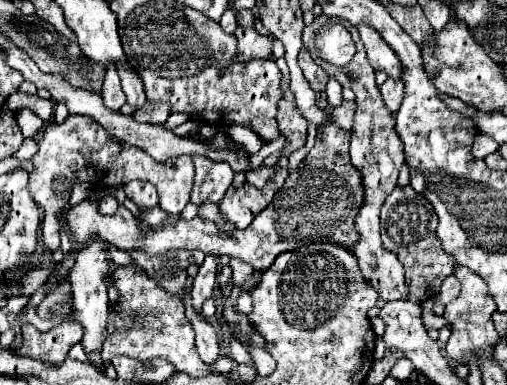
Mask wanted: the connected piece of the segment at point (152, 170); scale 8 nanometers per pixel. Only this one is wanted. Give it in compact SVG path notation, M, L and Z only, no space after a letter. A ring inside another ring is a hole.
M71 114L63 124L51 122L39 138L39 152L33 156L35 172L29 176L29 194L45 210L41 232L43 242L49 252L57 252L61 246L59 234L59 210L69 206L71 190L75 184L89 184L91 188L115 188L131 180L147 180L159 192L159 206L167 208L169 214L181 214L185 204L189 204L189 194L193 188L193 160L191 156L169 158L167 162L157 162L141 148L131 144L113 142L103 128L79 114ZM55 180L63 180L69 192L55 186Z

